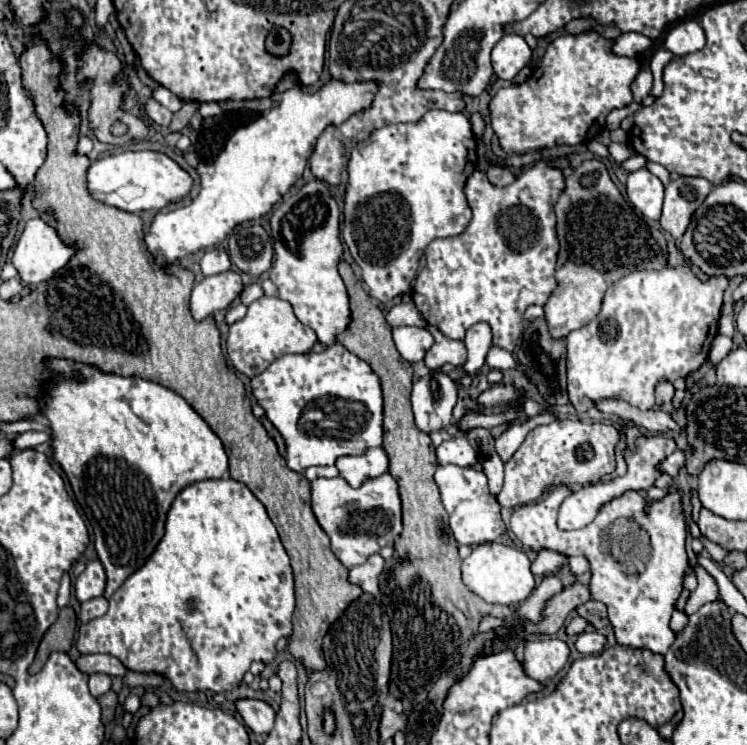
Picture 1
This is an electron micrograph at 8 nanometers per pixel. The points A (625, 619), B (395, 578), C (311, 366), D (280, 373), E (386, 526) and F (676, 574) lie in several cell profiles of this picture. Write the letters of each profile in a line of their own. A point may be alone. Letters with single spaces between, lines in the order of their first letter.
A F
B
C D
E

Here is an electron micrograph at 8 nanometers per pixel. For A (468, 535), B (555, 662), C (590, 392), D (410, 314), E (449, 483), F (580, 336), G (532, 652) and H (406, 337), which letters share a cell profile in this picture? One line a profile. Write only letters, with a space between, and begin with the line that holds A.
A E
B G
C F
D
H

